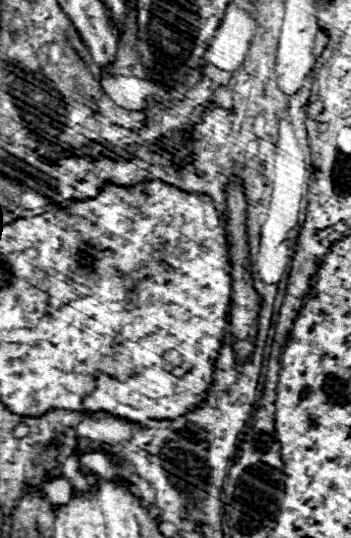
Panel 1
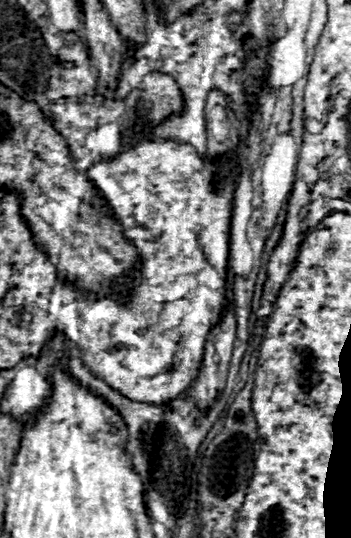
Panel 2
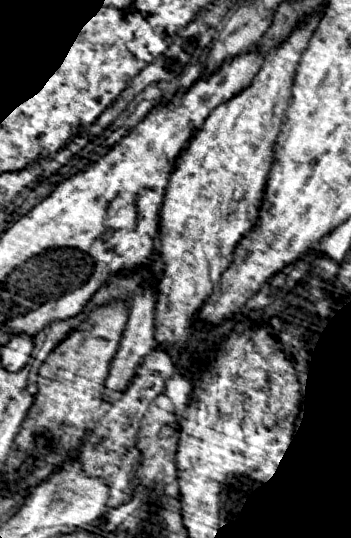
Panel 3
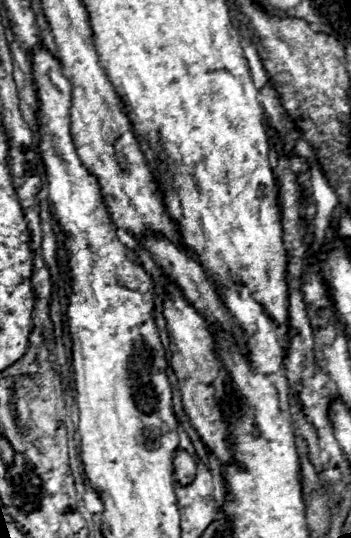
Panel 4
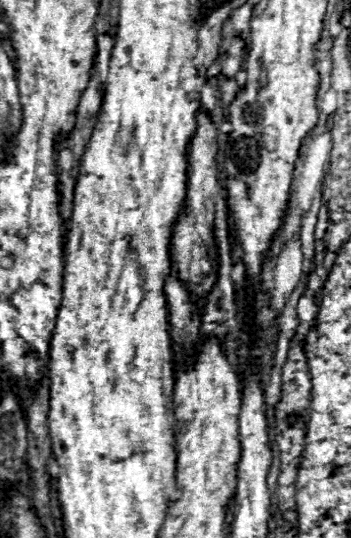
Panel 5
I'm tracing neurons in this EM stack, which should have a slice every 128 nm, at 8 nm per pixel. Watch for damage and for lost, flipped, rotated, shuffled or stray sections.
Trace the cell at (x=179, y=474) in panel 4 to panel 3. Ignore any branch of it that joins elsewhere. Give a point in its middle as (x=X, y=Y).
(x=14, y=355)

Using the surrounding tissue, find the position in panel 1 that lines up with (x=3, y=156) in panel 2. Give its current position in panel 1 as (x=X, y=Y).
(x=18, y=192)

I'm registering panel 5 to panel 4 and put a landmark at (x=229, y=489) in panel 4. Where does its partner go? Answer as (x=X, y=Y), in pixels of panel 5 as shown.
(x=191, y=43)

